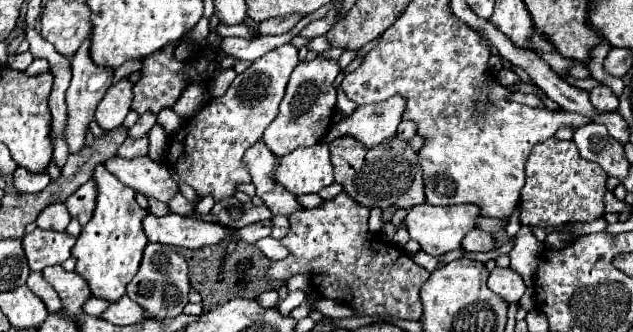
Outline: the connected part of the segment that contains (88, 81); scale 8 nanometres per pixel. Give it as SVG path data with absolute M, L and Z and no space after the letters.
M89 38L81 44L81 48L71 58L71 70L73 70L73 78L71 78L71 84L65 92L67 128L63 134L67 136L67 146L71 148L71 154L75 154L75 152L81 152L81 148L85 146L85 134L87 134L89 124L93 120L93 112L95 112L97 104L101 102L101 98L105 96L107 88L111 86L113 72L111 72L111 68L99 68L97 64L93 64L93 60L89 56Z

